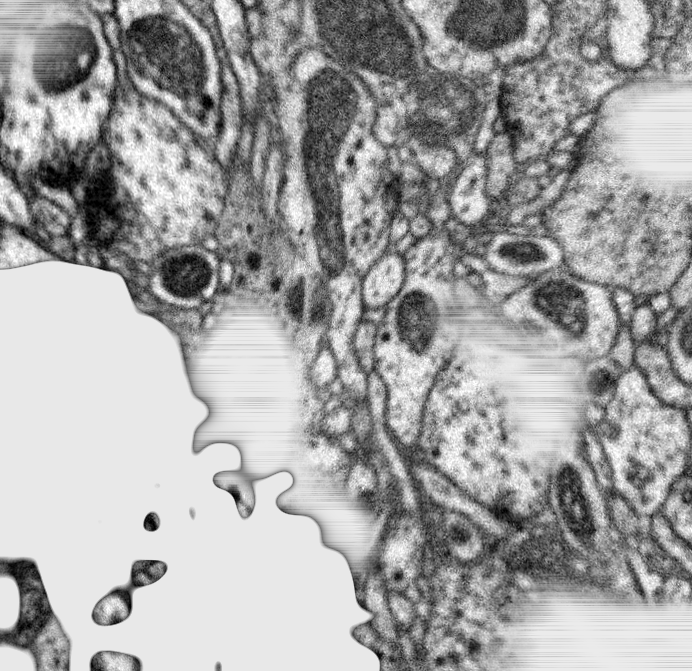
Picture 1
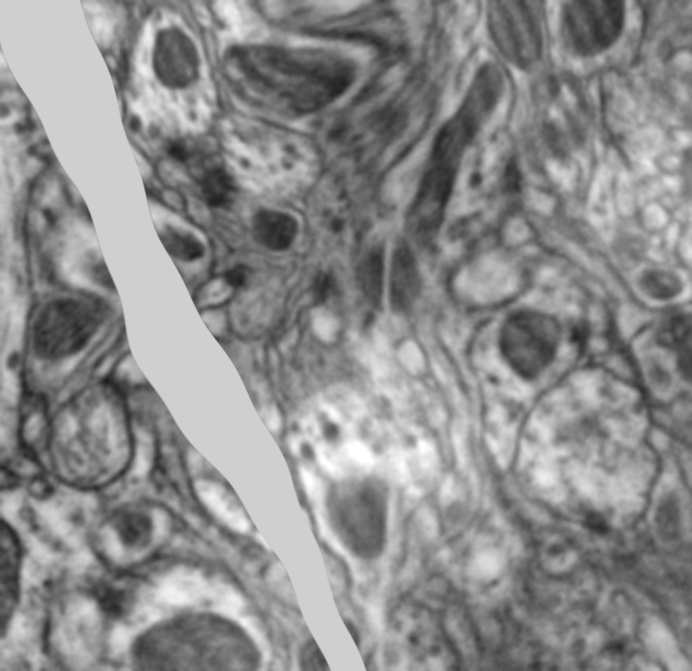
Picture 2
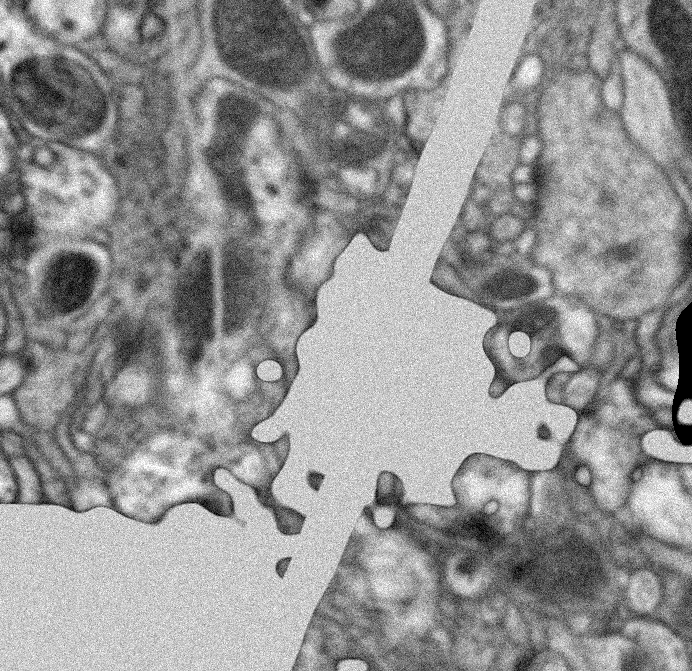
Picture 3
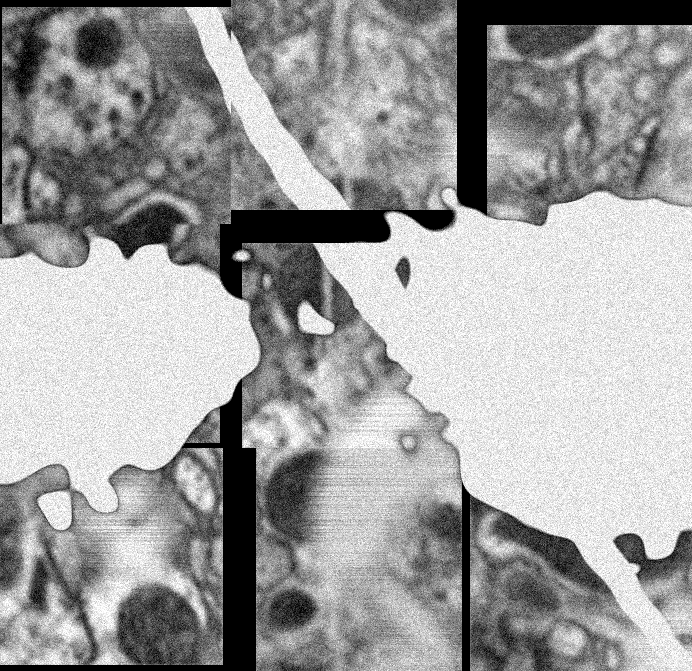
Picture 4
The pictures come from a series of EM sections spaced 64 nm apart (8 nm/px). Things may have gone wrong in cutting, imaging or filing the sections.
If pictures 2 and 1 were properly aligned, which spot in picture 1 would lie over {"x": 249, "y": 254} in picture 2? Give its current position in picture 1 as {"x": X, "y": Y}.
{"x": 147, "y": 304}

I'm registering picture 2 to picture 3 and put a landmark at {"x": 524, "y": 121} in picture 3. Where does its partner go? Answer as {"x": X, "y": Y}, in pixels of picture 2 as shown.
{"x": 672, "y": 111}

